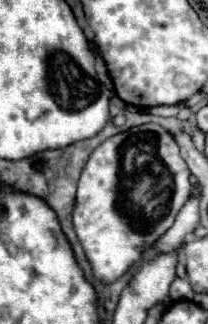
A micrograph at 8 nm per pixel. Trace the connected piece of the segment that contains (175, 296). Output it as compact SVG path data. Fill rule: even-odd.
M176 280L172 284L172 300L188 300L190 296L192 296L192 290L190 290L190 284L188 282Z

